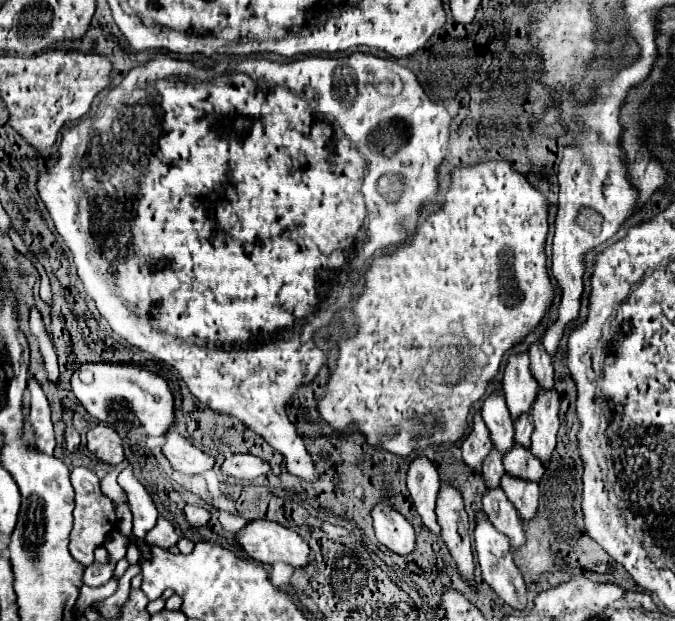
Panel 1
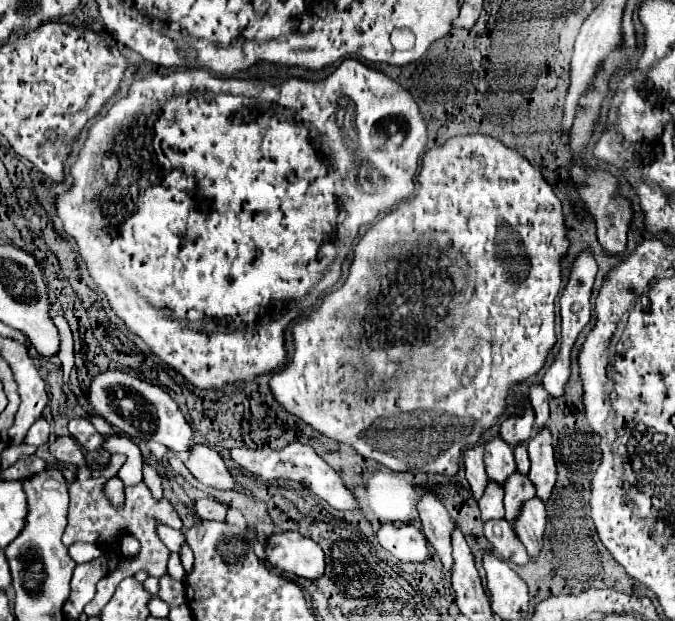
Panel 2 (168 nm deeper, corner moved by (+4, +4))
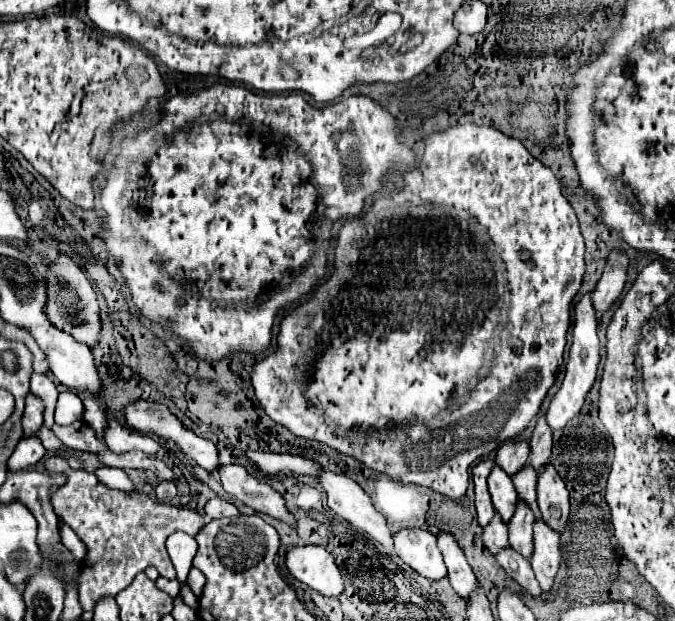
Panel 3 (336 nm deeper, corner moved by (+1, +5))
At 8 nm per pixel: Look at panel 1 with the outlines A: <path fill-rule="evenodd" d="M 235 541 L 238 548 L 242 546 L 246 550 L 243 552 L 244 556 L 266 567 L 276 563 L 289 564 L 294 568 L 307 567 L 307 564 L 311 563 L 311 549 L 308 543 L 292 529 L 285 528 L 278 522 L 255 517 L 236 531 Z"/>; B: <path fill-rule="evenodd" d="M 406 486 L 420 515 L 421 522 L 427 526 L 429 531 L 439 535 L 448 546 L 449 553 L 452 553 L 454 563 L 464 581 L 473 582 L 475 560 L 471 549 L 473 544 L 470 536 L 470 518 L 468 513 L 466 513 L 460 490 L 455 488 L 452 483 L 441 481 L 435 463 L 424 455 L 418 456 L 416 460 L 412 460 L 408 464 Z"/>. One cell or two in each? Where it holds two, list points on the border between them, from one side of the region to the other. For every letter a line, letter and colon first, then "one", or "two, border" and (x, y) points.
A: one
B: two, border (441, 481), (436, 494), (434, 509), (436, 521), (440, 528), (439, 534)

